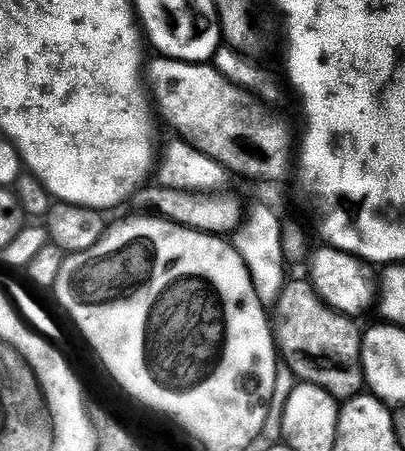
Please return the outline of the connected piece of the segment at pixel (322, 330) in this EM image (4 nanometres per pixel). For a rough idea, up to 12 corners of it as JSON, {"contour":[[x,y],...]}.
{"contour":[[311,282],[274,306],[283,366],[338,401],[365,390],[362,327]]}

